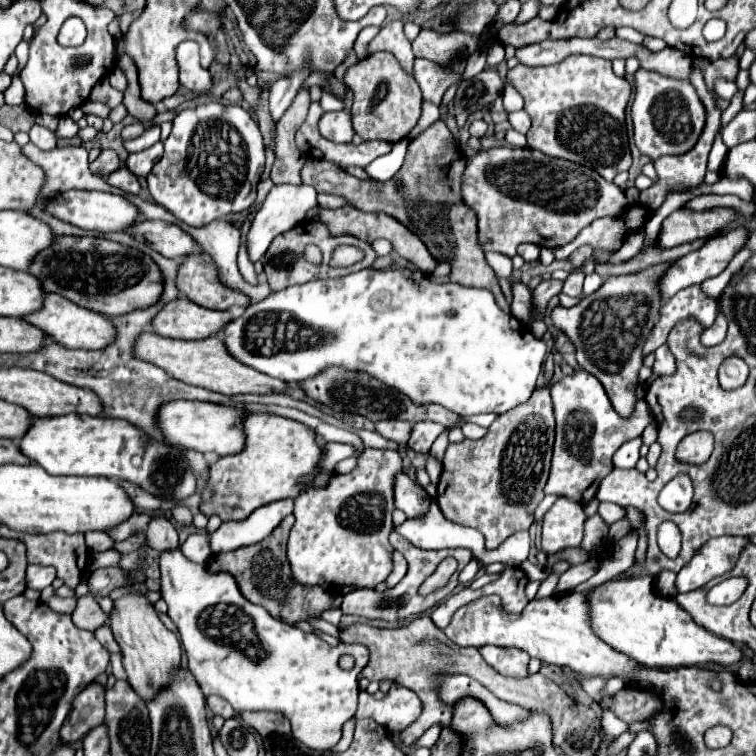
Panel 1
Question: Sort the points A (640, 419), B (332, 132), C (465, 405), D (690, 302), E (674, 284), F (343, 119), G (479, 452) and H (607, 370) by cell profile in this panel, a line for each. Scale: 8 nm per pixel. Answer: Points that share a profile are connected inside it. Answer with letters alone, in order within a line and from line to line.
A
B F
C
D
E
G
H

